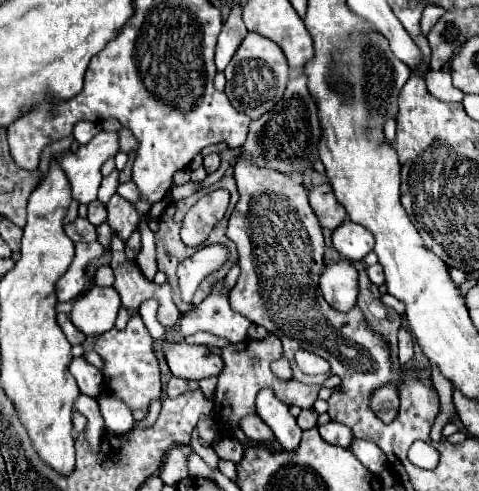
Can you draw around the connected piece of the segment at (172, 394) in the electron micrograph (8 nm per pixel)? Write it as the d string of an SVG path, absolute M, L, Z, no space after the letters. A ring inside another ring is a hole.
M172 376L167 384L167 395L169 398L176 398L177 396L199 388L198 381L187 381L182 378Z

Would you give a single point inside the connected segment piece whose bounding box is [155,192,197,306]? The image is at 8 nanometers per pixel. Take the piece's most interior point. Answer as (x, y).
(170, 249)

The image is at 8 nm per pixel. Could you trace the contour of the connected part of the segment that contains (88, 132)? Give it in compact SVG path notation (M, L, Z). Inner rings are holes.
M77 122L73 136L79 144L87 144L95 134L101 132L101 124L99 122Z

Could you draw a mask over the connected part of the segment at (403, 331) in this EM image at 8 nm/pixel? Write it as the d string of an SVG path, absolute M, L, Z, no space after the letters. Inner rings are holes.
M399 328L399 360L401 362L411 362L413 358L413 340L407 328Z

